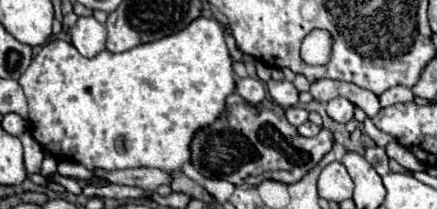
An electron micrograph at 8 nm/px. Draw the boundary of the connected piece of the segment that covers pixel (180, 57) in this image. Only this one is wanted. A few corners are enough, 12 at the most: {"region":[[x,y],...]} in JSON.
{"region":[[223,28],[85,58],[19,84],[33,138],[93,170],[189,162],[235,90]]}

